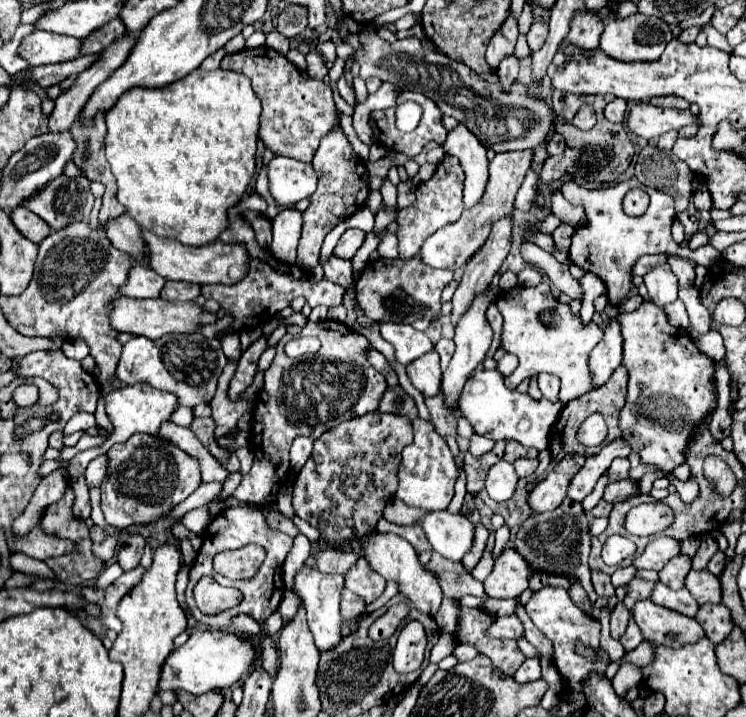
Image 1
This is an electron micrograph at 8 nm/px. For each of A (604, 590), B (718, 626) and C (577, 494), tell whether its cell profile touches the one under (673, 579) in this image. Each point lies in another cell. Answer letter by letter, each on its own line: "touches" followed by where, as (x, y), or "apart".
A: apart
B: apart
C: apart

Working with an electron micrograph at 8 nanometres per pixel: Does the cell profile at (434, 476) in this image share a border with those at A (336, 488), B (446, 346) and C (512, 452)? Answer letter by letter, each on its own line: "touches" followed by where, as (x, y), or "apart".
A: touches (399, 457)
B: apart
C: apart

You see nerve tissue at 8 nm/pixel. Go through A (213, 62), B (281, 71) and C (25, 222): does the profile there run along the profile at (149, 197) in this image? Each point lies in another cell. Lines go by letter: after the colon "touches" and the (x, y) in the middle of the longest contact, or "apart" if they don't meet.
A: touches (209, 70)
B: touches (252, 90)
C: apart

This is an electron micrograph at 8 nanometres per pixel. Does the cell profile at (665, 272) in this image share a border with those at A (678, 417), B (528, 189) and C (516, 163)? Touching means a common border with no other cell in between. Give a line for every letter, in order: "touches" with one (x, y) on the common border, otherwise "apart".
A: touches (655, 304)
B: apart
C: apart

